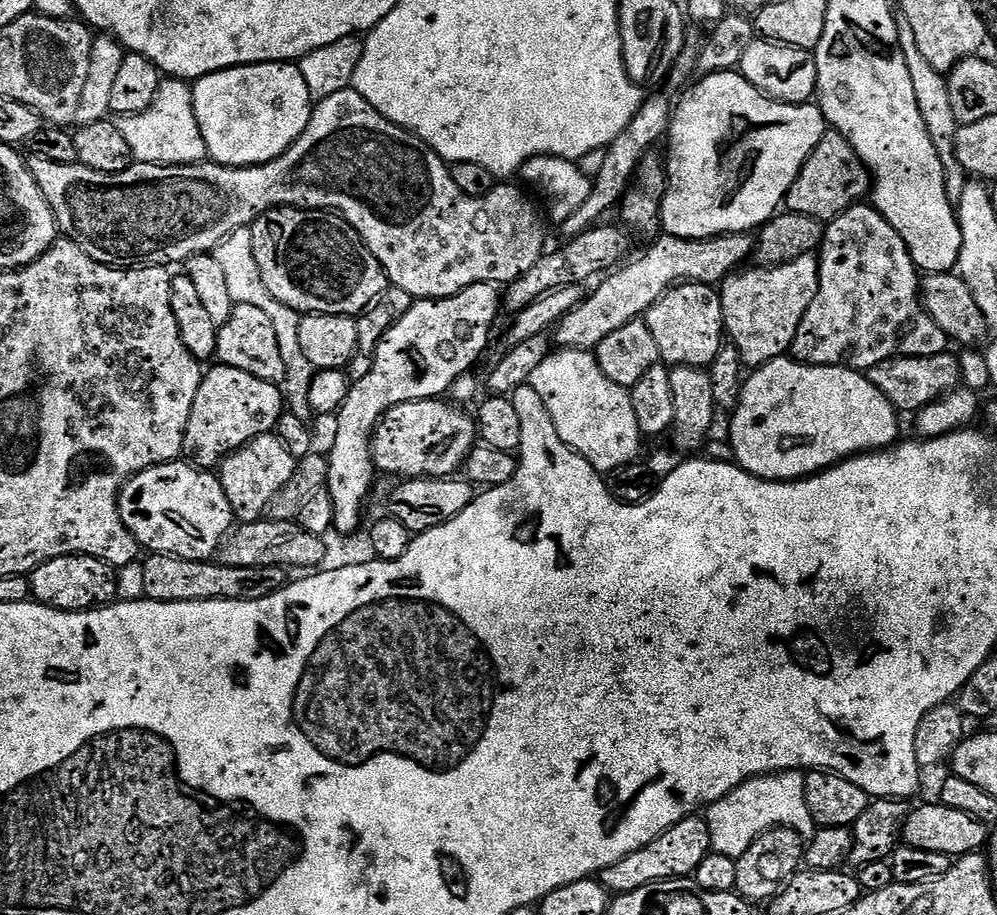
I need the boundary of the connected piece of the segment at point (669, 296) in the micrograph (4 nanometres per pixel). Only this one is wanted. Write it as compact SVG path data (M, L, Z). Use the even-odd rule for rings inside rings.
M677 284L676 287L670 289L649 310L646 323L650 334L654 334L654 343L658 345L658 354L660 355L661 361L669 369L674 369L678 366L707 369L714 362L714 358L718 358L720 349L726 343L720 293L711 284Z

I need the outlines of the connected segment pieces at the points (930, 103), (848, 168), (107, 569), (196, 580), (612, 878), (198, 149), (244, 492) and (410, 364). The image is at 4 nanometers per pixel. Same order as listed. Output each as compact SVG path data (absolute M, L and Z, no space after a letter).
M901 21L899 28L899 47L902 50L903 58L906 59L906 68L910 73L910 80L914 87L914 96L918 102L918 110L922 120L926 123L927 134L938 152L939 161L942 162L943 174L946 178L946 198L950 198L953 206L960 203L962 190L970 182L964 167L957 160L956 138L959 124L954 118L954 112L950 107L947 79L934 70L926 58L922 57L918 50L918 44L914 39L914 30L907 21Z
M828 130L818 146L814 146L798 178L794 178L788 191L786 208L787 211L806 214L815 220L827 222L838 218L851 205L861 203L869 192L870 177L864 163L857 158L850 142L846 142L840 132Z
M59 556L39 564L28 576L28 591L37 604L45 604L63 612L87 612L97 606L107 606L117 599L116 580L112 565L93 556Z
M152 554L147 557L144 569L140 572L140 580L144 583L143 595L150 600L158 602L202 602L203 600L257 600L274 594L278 589L285 587L285 569L274 566L262 566L261 568L239 568L238 566L226 566L219 562L207 560L183 560L177 556L161 556Z
M700 814L688 816L658 838L654 838L650 846L634 850L634 854L622 858L622 862L616 862L614 866L608 866L606 870L599 872L598 879L609 894L642 890L642 886L657 884L660 880L682 880L691 877L711 851L712 842L707 819Z
M161 79L158 94L154 94L154 102L150 102L146 111L137 116L115 117L114 122L122 130L133 157L141 164L199 164L208 156L208 147L194 114L192 89L183 80Z
M275 434L259 436L248 444L243 444L236 452L232 452L218 465L218 475L222 482L222 490L226 490L226 502L230 502L233 517L239 523L253 524L268 511L268 504L290 482L290 474L294 474L297 460L286 450L286 446Z
M475 284L456 296L447 296L445 300L416 300L412 309L380 339L380 345L374 354L374 366L370 366L370 374L349 387L344 405L334 416L336 437L332 440L332 452L327 453L327 489L330 502L334 504L332 526L337 533L340 531L342 535L348 536L360 528L364 503L372 492L372 483L378 479L376 463L372 460L372 434L380 423L380 417L385 416L394 406L411 400L443 397L458 377L471 373L472 363L483 354L484 347L488 344L488 324L495 322L496 311L499 313L501 308L502 296L497 285Z

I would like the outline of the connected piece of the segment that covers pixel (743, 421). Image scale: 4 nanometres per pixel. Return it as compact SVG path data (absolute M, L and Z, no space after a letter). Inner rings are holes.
M781 358L755 369L743 381L740 401L732 416L732 452L735 463L759 480L791 482L815 476L853 456L883 450L897 443L900 432L898 412L892 403L855 368L820 368Z

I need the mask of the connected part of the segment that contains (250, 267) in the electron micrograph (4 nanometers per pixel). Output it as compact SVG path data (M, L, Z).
M243 228L227 236L221 244L214 249L216 261L220 269L226 274L226 282L230 286L230 298L233 305L245 304L262 310L270 323L274 325L274 335L278 338L278 350L282 354L282 366L286 366L282 391L287 411L293 412L298 418L311 421L314 413L308 406L308 395L312 379L317 374L317 369L312 367L306 356L302 354L302 346L298 343L298 326L301 313L288 308L262 282L262 274L258 270L258 262L254 262L254 242L252 241L251 228Z

